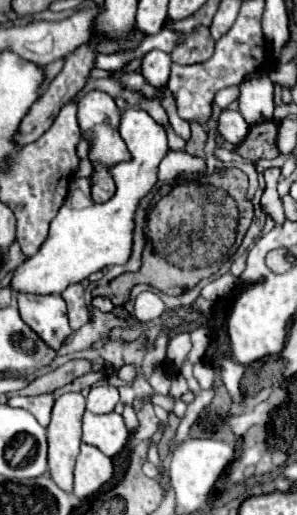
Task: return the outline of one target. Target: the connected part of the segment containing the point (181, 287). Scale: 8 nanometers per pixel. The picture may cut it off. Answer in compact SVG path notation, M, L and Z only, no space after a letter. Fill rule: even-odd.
M147 246L147 250L143 252L143 264L141 264L139 272L121 276L115 280L115 284L109 282L109 300L113 300L113 304L117 304L117 306L123 306L125 300L129 300L127 292L131 292L131 288L135 284L149 284L169 296L179 296L185 290L193 288L199 280L215 274L217 270L219 270L217 266L181 270L181 268L165 262L159 254L153 252L151 246ZM119 292L125 292L125 294L119 294ZM121 298L125 298L125 300L121 300Z

